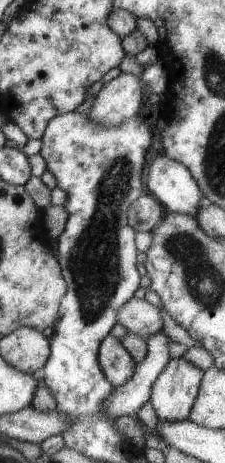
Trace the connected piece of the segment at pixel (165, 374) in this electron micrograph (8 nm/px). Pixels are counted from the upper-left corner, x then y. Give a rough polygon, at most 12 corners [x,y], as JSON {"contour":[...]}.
{"contour":[[175,357],[152,382],[149,402],[165,422],[185,420],[203,370]]}

